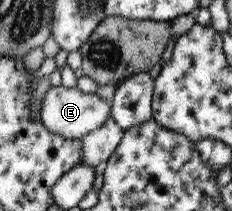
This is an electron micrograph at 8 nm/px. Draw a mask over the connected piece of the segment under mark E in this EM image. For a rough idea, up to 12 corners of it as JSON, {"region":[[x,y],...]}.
{"region":[[51,87],[41,121],[58,136],[80,139],[111,116],[96,93]]}

